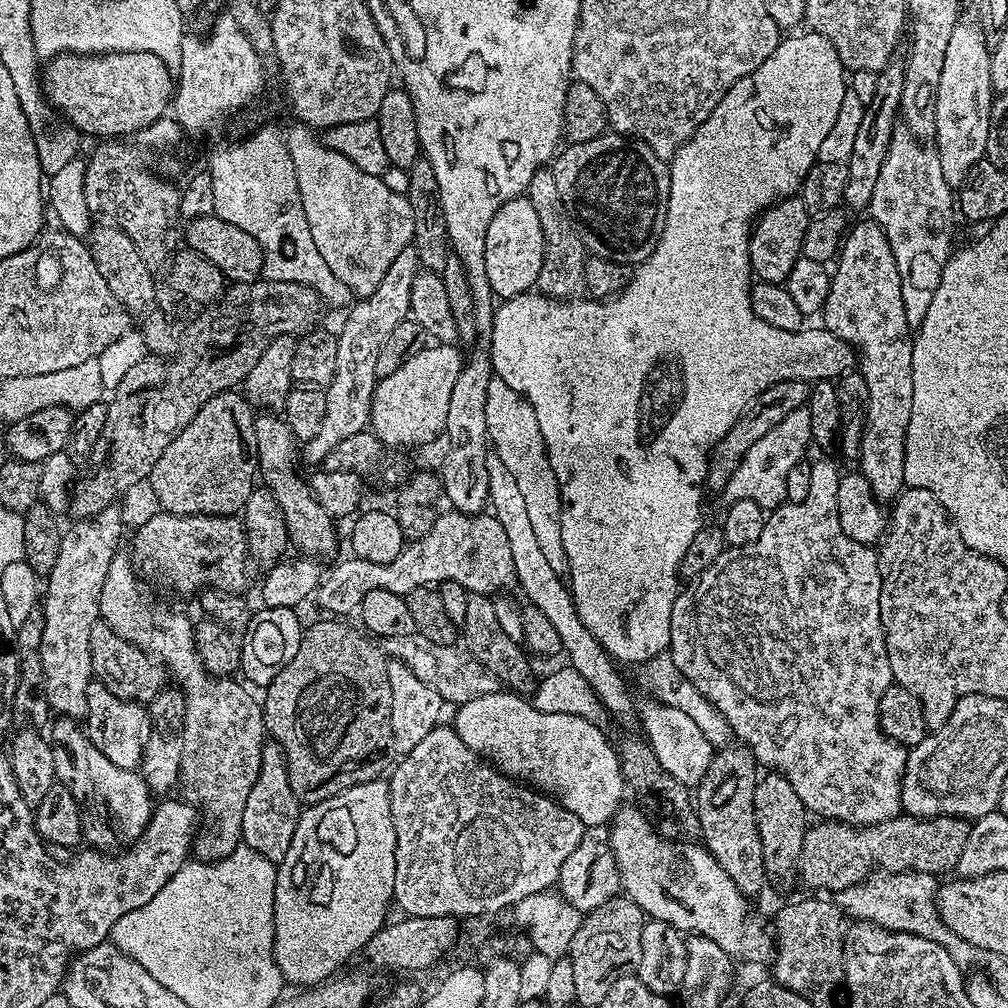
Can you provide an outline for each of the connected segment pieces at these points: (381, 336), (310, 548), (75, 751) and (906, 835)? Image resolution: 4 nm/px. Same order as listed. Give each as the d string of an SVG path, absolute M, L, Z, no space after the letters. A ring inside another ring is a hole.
M411 246L404 248L402 254L398 254L398 258L394 258L394 262L390 262L382 282L378 282L378 290L374 290L374 294L357 299L355 301L356 305L353 303L347 309L347 311L349 310L348 317L345 318L344 325L338 328L336 338L338 342L338 358L334 361L332 381L324 389L326 394L326 418L322 422L320 429L307 440L302 448L303 459L305 456L310 463L316 464L312 466L321 465L326 454L330 454L330 450L334 450L334 446L338 446L338 442L342 442L342 438L350 438L350 434L358 434L369 427L372 395L375 392L378 381L376 375L378 350L382 350L382 342L386 342L386 334L390 334L390 330L394 330L394 326L398 326L398 322L409 319L410 286L414 286L414 278L419 271L421 271L420 258L416 253L416 249Z
M260 414L256 416L256 463L258 476L266 487L278 498L278 506L282 510L282 518L286 522L288 539L297 553L309 558L321 558L320 556L337 555L336 552L336 528L334 517L318 502L318 498L312 493L311 483L300 477L296 469L295 460L298 460L298 441L293 436L290 426L276 414Z
M72 718L51 721L50 743L56 778L70 794L74 794L74 802L78 802L84 823L83 839L89 840L93 849L112 854L136 843L146 830L152 821L154 796L139 771L114 766L114 762L90 742L87 731L76 724L79 723Z
M907 814L887 820L882 824L869 826L841 824L839 820L824 820L816 823L813 823L804 833L798 876L804 879L806 887L821 888L824 891L821 893L824 894L835 894L847 888L853 888L856 884L864 883L870 875L868 864L877 864L880 867L877 869L884 872L925 872L934 877L939 877L940 872L951 873L959 858L962 857L971 827L969 821L958 819L956 816L935 816L934 819L921 820Z

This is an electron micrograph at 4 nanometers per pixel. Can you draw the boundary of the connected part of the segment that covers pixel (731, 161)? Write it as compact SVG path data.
M811 30L785 35L774 50L774 54L770 54L770 58L766 58L766 62L762 62L758 70L746 74L746 78L738 78L738 82L734 82L734 86L726 90L722 102L714 106L706 122L702 122L702 126L698 126L695 134L672 155L668 169L670 198L664 215L664 229L660 235L660 241L658 246L654 246L650 258L643 260L633 271L632 279L622 291L607 300L597 300L595 298L553 299L533 290L503 301L492 313L490 351L495 379L506 382L510 390L518 390L518 394L522 394L526 402L534 406L534 414L538 418L538 430L542 430L544 448L548 451L554 478L558 478L562 502L562 546L566 550L568 559L567 575L572 576L572 580L570 579L572 601L576 604L586 630L590 630L590 634L598 638L598 642L606 649L609 656L621 665L624 663L644 666L649 660L655 660L657 656L669 651L670 614L678 598L676 576L678 577L680 572L682 554L686 554L688 539L693 532L697 532L702 527L700 503L704 500L704 492L706 493L708 457L712 454L712 447L719 442L722 434L726 434L726 430L730 430L730 426L734 426L738 414L742 414L742 410L746 410L748 403L758 398L762 390L787 380L835 381L844 375L840 359L836 357L831 333L825 330L818 330L818 332L778 330L778 326L770 326L770 322L762 322L762 318L754 314L752 309L754 277L748 253L748 237L751 236L752 225L760 213L775 204L777 200L799 193L806 174L813 164L817 163L822 140L830 134L830 130L838 121L845 89L845 66L838 58L838 50L834 50L834 46L826 37Z

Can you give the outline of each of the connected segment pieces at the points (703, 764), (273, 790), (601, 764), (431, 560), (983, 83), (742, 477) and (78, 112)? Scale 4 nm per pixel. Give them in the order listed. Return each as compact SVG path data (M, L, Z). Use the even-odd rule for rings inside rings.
M651 698L645 700L645 704L643 705L641 703L638 708L638 724L639 727L644 727L644 732L642 731L643 739L646 740L647 744L654 750L655 756L658 757L658 762L662 762L662 766L666 770L666 774L671 774L673 778L678 778L678 782L682 782L690 790L695 789L696 785L702 782L702 778L706 774L706 770L710 770L710 762L714 755L714 745L708 741L706 734L702 734L702 729L698 727L692 719L690 719L690 714L682 714L682 710L674 710L674 706L666 706L665 704L661 704L659 700L653 700Z
M279 742L265 743L260 749L260 773L242 810L240 839L243 847L258 850L262 858L279 865L280 860L286 858L286 850L290 850L290 842L294 839L294 830L298 826L301 811L299 798L294 790L290 790L286 754L282 746Z
M501 690L494 694L482 694L482 698L474 698L470 702L459 705L456 710L456 718L454 727L458 738L462 738L462 742L466 742L466 746L470 746L470 750L474 750L480 757L487 760L497 772L504 773L505 776L511 776L517 782L523 782L527 787L543 792L545 796L552 797L556 803L562 805L566 810L570 810L570 814L578 814L578 818L583 822L585 828L599 828L607 825L612 817L616 814L616 809L621 807L623 796L626 796L626 777L620 773L620 760L616 757L613 741L604 737L604 732L600 729L599 723L587 720L584 717L575 717L574 714L548 714L533 707L525 697Z
M444 510L436 517L436 521L431 530L421 540L411 541L411 543L405 546L402 550L402 554L398 554L398 558L394 558L394 562L386 562L383 564L382 562L366 562L365 560L357 560L355 558L347 559L348 560L337 559L335 561L337 564L334 565L329 572L327 569L327 571L323 573L322 579L317 585L314 593L314 600L317 600L317 602L328 611L325 613L331 614L336 618L348 618L348 615L350 615L351 612L353 615L353 613L359 609L362 598L366 594L370 594L370 590L390 590L390 594L398 594L399 596L405 597L410 594L410 590L418 590L419 588L426 588L429 586L439 586L442 582L449 580L450 582L458 582L470 594L491 597L493 595L492 592L496 592L494 594L500 594L505 591L503 588L513 587L513 585L516 584L516 571L514 570L514 558L510 554L510 541L506 539L506 530L502 530L502 526L496 521L495 516L491 514L469 514L455 510Z
M968 18L960 19L954 26L954 34L950 34L942 78L938 82L938 118L934 137L934 149L942 164L943 177L953 190L959 189L966 174L970 174L970 166L986 156L994 99L991 65L990 44L984 41L983 30Z
M807 407L794 410L794 414L786 414L778 426L771 428L750 450L746 450L746 458L738 462L738 470L730 474L730 482L722 489L725 501L753 500L765 510L775 510L785 503L786 473L796 465L799 460L809 455L808 446L813 443L810 430L810 414Z
M107 52L103 56L61 54L53 56L42 68L42 87L49 104L65 116L71 127L85 137L128 138L139 134L150 122L158 122L169 111L174 99L174 75L166 68L166 59L149 52Z

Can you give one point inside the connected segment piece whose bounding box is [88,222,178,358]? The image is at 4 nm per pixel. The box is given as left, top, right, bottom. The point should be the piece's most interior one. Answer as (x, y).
(124, 270)

